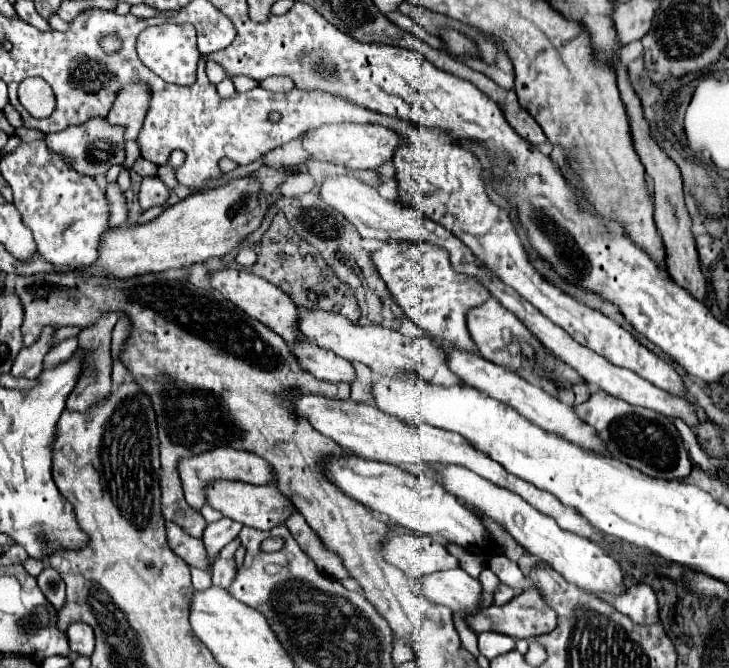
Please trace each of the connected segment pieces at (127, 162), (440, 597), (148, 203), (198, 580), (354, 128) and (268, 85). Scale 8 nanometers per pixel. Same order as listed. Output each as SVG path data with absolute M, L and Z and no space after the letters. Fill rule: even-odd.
M132 139L132 141L126 143L126 153L128 153L128 155L126 155L126 159L124 159L124 167L130 169L132 163L140 157L140 147L136 145L136 139Z
M448 569L424 575L422 579L410 579L410 583L432 603L446 605L452 611L470 611L474 613L478 601L480 601L480 581L470 577L464 569Z
M156 175L144 177L138 197L142 201L140 203L142 209L150 209L154 205L166 205L166 201L170 197L170 187L164 181L160 181L160 177L156 177Z
M190 569L192 571L192 585L196 587L196 589L204 589L204 587L210 587L212 583L210 583L210 573L204 573L202 569Z
M336 123L320 125L300 137L302 149L310 155L324 157L330 163L344 165L348 169L376 169L392 159L394 149L400 145L400 137L382 125L358 125L358 123Z
M270 77L270 79L264 79L260 87L268 91L290 91L294 87L294 81L288 77Z

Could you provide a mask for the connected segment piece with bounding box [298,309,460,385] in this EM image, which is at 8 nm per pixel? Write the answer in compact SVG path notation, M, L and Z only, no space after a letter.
M300 309L298 331L318 347L330 349L338 357L344 357L348 361L360 361L378 375L386 375L386 373L392 375L396 371L416 371L426 383L436 383L436 385L460 383L460 379L448 369L444 361L444 353L440 353L440 349L436 349L436 345L428 337L408 339L400 331L382 325L362 327L358 323L352 323L340 313L326 313L322 309Z

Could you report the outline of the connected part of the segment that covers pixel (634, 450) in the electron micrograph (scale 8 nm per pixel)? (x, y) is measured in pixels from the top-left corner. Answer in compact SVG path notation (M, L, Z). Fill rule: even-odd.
M604 391L592 393L592 397L586 403L576 405L574 411L584 423L588 423L596 429L598 437L606 445L606 451L612 457L616 457L618 461L622 461L634 469L640 469L642 473L648 473L650 477L660 477L666 481L684 479L690 475L692 463L688 459L688 451L686 451L676 427L672 425L672 421L666 415L656 413L652 409L634 407Z

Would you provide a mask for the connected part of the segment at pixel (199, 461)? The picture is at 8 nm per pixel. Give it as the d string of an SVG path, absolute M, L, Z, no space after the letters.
M216 447L206 453L200 453L200 455L180 459L178 473L182 479L182 487L184 487L184 495L186 495L188 505L192 505L192 509L198 509L198 511L204 507L204 489L202 487L208 481L230 479L230 481L244 481L244 483L252 483L252 485L268 485L270 481L274 481L272 469L262 457L252 455L248 451L232 449L232 447Z

